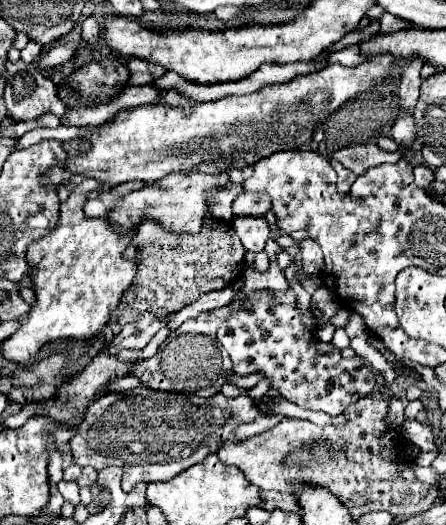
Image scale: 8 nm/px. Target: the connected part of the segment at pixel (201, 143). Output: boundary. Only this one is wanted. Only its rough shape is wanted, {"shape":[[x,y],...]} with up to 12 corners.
{"shape":[[394,59],[250,95],[120,111],[48,171],[108,187],[300,149]]}

